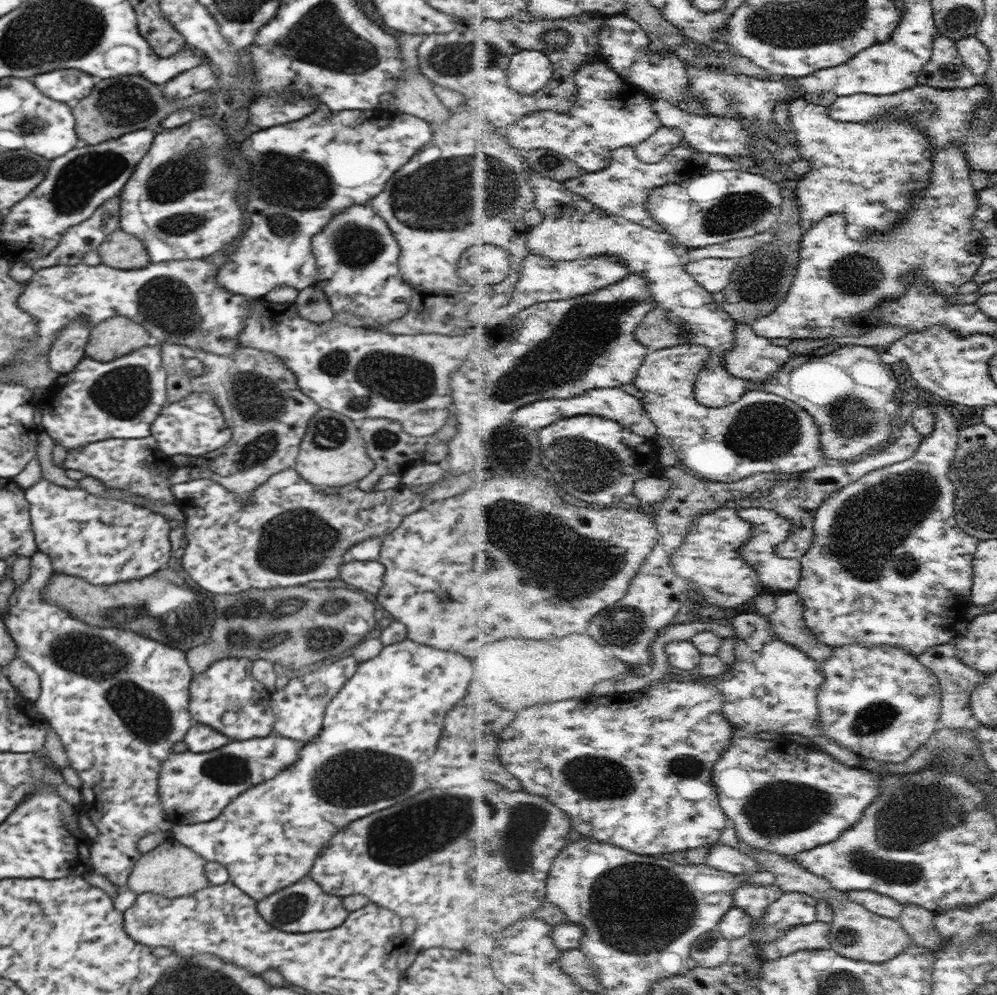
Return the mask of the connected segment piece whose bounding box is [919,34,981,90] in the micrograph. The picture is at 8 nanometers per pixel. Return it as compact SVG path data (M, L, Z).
M937 34L933 43L933 56L919 76L922 85L932 88L966 90L981 79L974 76L969 65L961 59L956 41Z

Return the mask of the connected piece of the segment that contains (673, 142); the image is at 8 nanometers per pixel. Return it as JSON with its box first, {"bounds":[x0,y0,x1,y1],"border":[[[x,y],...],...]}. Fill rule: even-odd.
{"bounds":[637,126,684,164],"border":[[[664,126],[645,143],[638,145],[637,153],[650,164],[662,162],[674,149],[684,144],[684,134],[678,127]]]}

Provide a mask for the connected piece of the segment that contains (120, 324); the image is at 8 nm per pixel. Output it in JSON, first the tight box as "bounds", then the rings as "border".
{"bounds":[85,316,149,361],"border":[[[115,316],[91,328],[85,356],[98,361],[116,360],[148,344],[149,332],[125,316]]]}

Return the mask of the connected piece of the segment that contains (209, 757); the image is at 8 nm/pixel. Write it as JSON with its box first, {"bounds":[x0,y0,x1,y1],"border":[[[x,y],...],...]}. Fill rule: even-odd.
{"bounds":[158,733,305,825],"border":[[[273,733],[262,738],[232,740],[210,752],[170,753],[161,764],[158,779],[158,794],[165,818],[174,825],[214,820],[233,798],[273,779],[281,770],[296,763],[305,744]]]}

